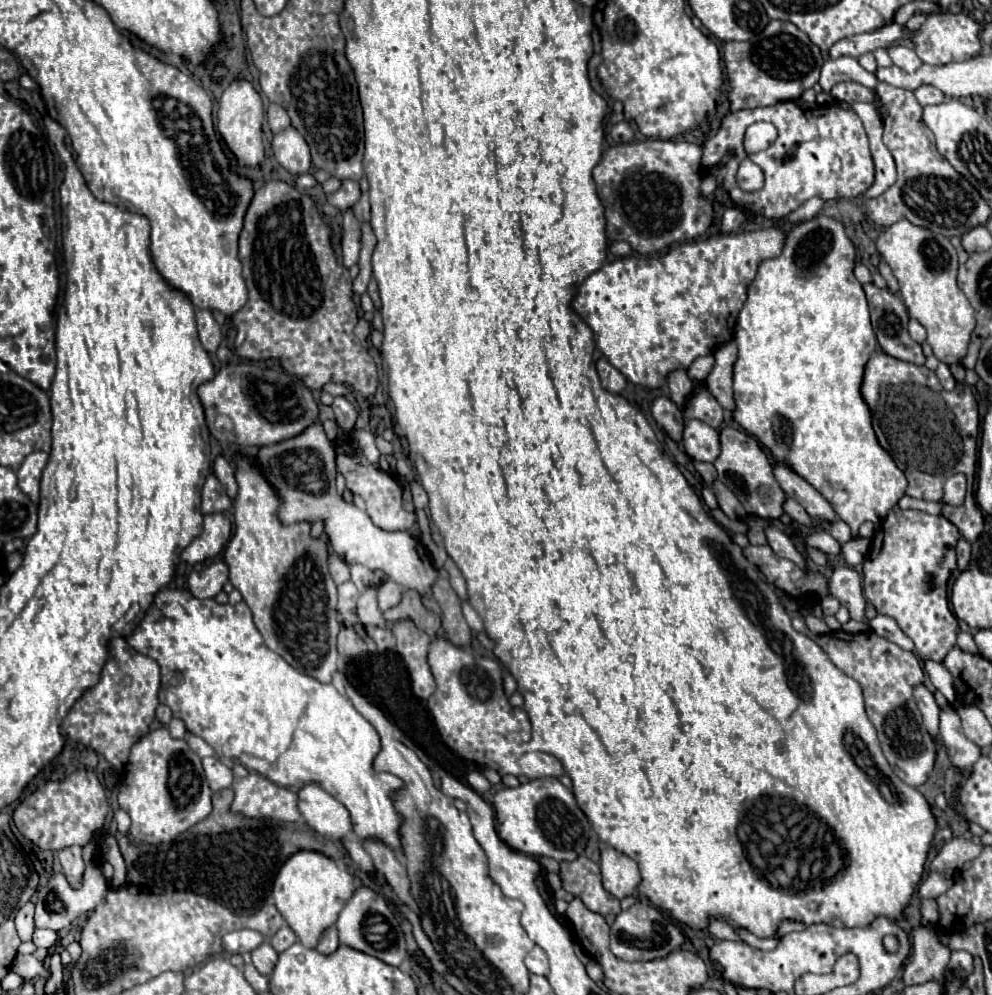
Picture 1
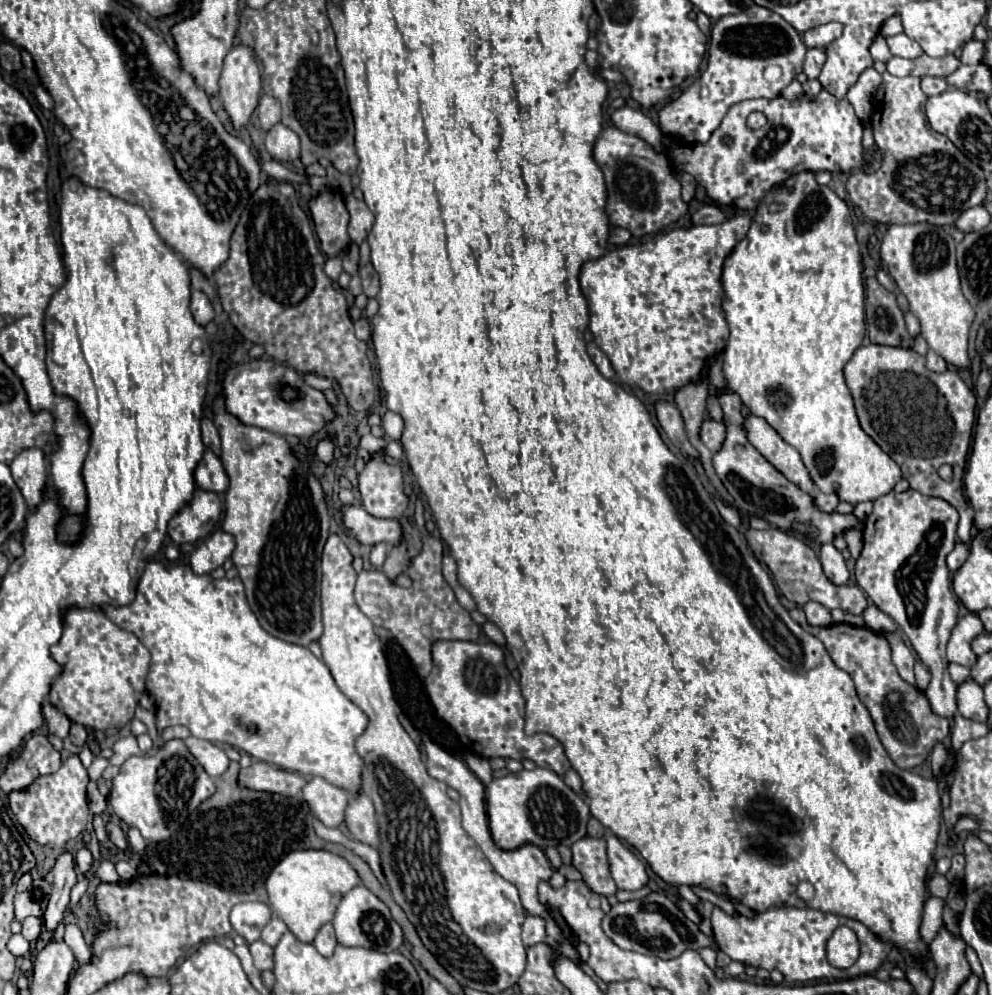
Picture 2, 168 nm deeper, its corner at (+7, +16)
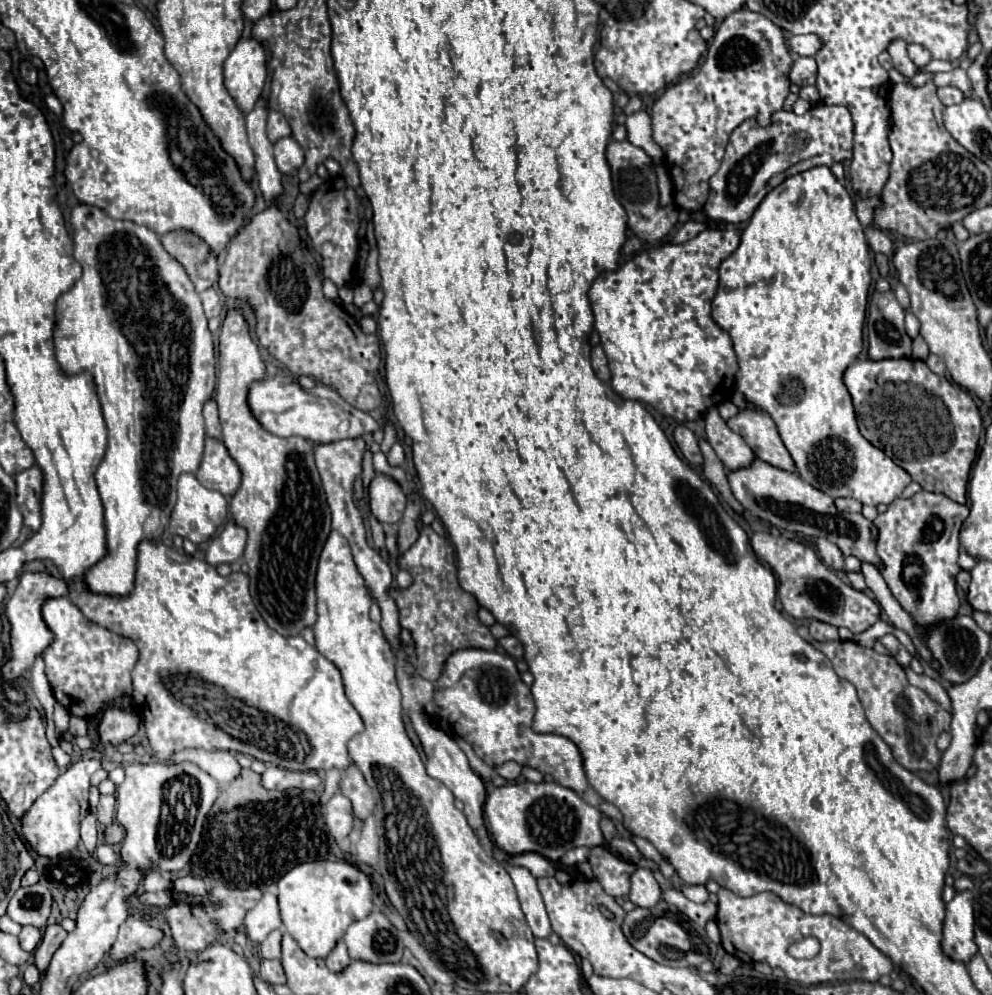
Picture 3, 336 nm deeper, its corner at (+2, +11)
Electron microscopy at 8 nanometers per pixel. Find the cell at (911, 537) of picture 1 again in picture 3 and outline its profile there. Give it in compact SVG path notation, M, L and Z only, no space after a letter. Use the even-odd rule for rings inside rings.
M919 491L911 499L897 497L885 513L877 515L873 525L879 529L877 537L877 555L881 559L881 575L893 593L893 597L899 601L899 605L909 613L909 617L915 621L917 627L929 629L931 625L937 625L941 621L949 621L959 611L959 595L955 585L955 573L959 571L957 557L959 557L959 529L965 523L969 515L969 509L965 505L959 505L943 495Z

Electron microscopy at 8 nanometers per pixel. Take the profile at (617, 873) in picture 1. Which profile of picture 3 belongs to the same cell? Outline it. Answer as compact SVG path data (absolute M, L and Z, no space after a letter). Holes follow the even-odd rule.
M637 867L631 875L631 891L629 901L637 907L651 907L661 899L661 889L653 877L653 873L645 867Z

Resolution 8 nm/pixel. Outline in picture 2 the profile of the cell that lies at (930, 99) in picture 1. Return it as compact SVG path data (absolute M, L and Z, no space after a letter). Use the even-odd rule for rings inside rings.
M924 76L922 78L922 90L928 94L928 96L936 96L936 94L942 94L946 92L950 86L946 84L944 78L934 78L934 76Z

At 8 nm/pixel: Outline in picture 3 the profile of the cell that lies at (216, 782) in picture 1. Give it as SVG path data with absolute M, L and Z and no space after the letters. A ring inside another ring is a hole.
M183 749L171 757L171 761L193 761L217 781L233 781L241 767L231 751L205 751L205 749Z

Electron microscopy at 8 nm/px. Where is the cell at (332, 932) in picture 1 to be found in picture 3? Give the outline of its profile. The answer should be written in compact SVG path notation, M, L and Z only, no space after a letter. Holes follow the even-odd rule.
M337 941L335 949L325 957L325 963L333 973L339 973L345 965L351 963L351 957L347 955L347 947L345 947L343 941Z

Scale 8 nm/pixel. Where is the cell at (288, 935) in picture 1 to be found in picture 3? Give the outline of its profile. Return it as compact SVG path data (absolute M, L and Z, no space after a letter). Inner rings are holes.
M277 929L273 931L263 943L257 945L257 957L271 957L271 959L279 959L281 957L281 937L283 937L283 931Z

